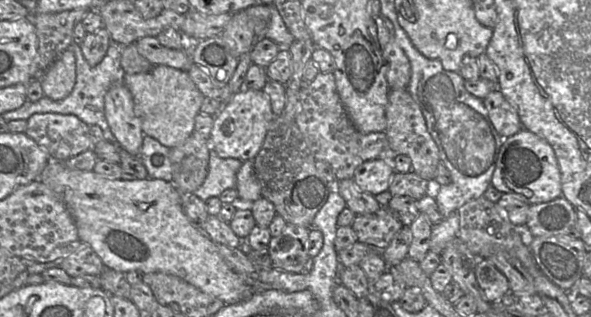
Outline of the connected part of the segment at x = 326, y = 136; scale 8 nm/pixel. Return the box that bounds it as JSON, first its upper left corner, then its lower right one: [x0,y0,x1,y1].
[295,72,396,180]

